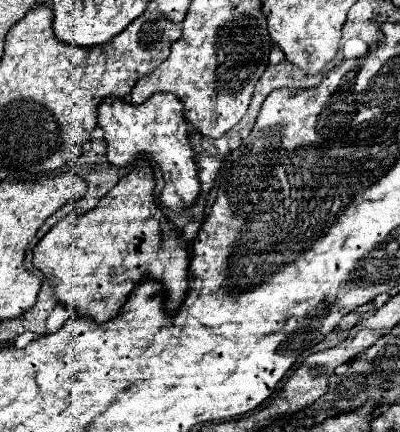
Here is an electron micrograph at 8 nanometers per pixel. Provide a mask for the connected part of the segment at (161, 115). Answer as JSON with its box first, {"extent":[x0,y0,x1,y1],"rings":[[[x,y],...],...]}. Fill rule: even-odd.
{"extent":[99,93,201,213],"rings":[[[155,93],[141,105],[131,105],[119,99],[105,99],[99,105],[99,127],[105,131],[107,159],[111,165],[123,169],[137,159],[151,159],[163,173],[165,187],[159,195],[159,203],[167,209],[181,213],[195,205],[201,195],[201,181],[195,163],[195,151],[189,143],[189,127],[183,117],[183,105],[171,93]]]}

